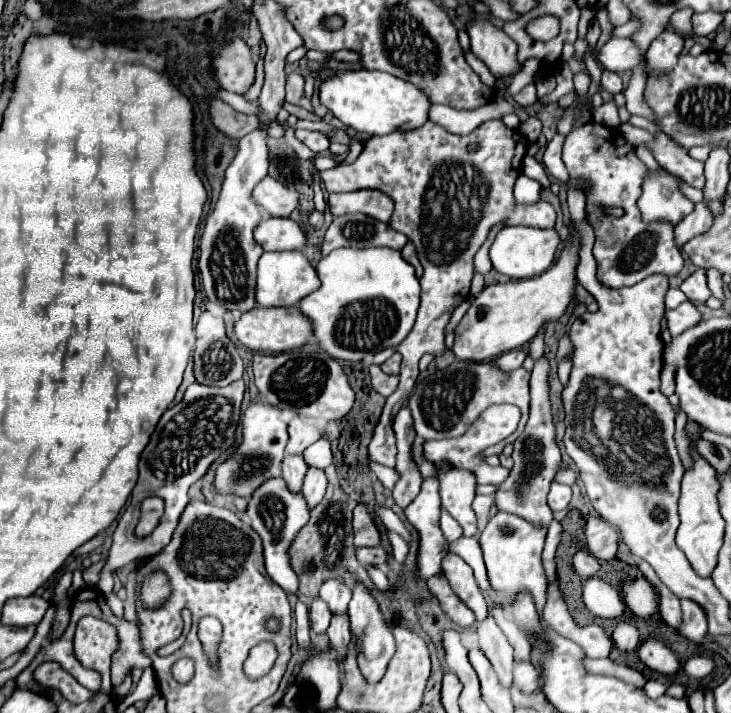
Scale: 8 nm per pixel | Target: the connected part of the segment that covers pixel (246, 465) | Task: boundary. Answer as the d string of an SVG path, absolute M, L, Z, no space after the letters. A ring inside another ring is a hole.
M252 403L240 421L242 441L230 451L230 457L216 467L214 489L218 495L232 495L250 499L252 491L260 487L260 483L280 477L280 463L284 459L284 447L288 441L288 427L280 421L280 411L268 405Z

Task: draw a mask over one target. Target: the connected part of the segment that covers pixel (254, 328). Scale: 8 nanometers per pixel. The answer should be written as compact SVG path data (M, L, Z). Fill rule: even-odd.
M254 307L252 311L244 313L240 321L236 321L234 331L242 345L264 353L284 353L312 341L312 321L304 317L298 307Z

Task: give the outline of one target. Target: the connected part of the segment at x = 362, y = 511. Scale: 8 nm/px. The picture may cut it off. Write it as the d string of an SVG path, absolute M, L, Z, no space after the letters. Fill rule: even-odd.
M362 503L354 507L352 527L354 527L354 545L356 547L380 545L380 533L378 533L378 529L374 525L374 519L372 519L372 515L368 513L368 509Z

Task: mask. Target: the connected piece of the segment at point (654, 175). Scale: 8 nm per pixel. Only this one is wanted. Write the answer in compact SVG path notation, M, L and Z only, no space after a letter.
M650 171L642 185L638 207L644 221L670 221L674 225L694 209L694 203L678 191L678 177L666 171Z

